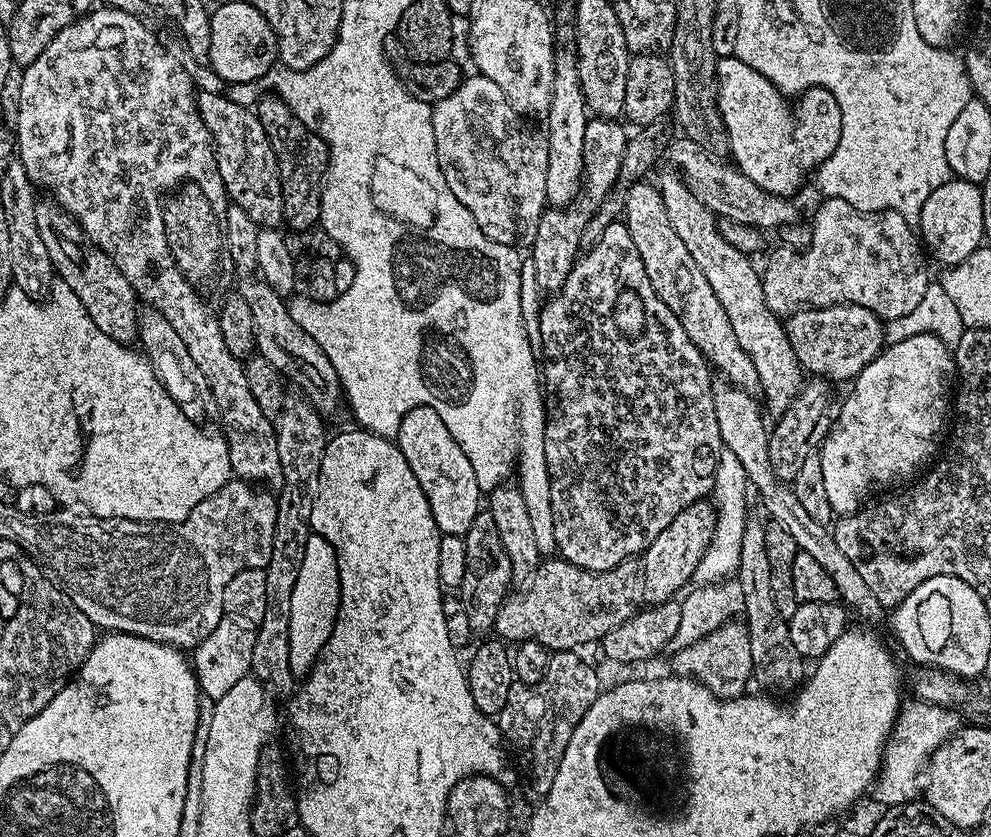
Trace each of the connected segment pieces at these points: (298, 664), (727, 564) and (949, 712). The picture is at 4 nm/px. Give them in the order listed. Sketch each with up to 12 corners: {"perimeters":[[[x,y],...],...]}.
{"perimeters":[[[311,533],[290,602],[290,666],[305,675],[340,608],[336,551]],[[721,451],[710,493],[716,529],[693,581],[738,572],[750,511],[748,475]],[[913,699],[884,745],[880,806],[917,799],[959,711]]]}

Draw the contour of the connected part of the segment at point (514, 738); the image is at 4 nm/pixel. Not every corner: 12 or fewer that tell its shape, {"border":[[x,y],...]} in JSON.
{"border":[[576,650],[513,683],[500,734],[540,798],[602,691]]}

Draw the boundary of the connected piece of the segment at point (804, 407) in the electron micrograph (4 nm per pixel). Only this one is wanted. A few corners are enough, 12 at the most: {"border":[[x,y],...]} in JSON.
{"border":[[808,378],[768,434],[770,466],[795,482],[830,431],[833,385]]}

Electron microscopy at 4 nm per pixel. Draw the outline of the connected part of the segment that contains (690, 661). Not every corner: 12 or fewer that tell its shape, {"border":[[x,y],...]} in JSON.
{"border":[[743,623],[675,649],[671,671],[721,700],[745,695],[753,679]]}

